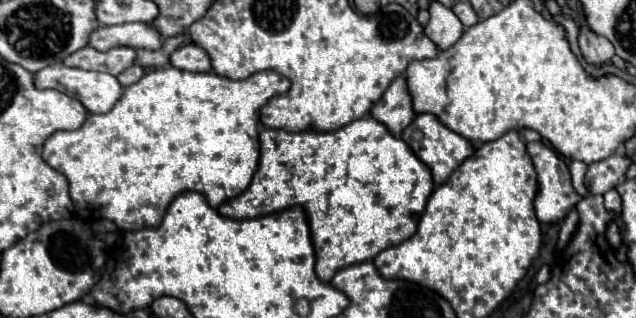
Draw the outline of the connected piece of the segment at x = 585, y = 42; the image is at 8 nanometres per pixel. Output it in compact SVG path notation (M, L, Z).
M581 22L581 34L579 34L579 48L581 48L581 54L583 58L593 64L593 66L601 66L605 62L609 62L615 54L613 50L613 44L603 38L603 36L597 36L593 34L585 22Z

